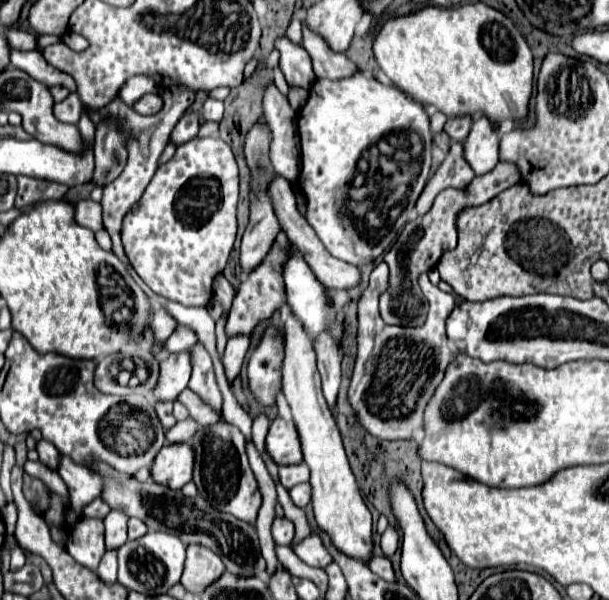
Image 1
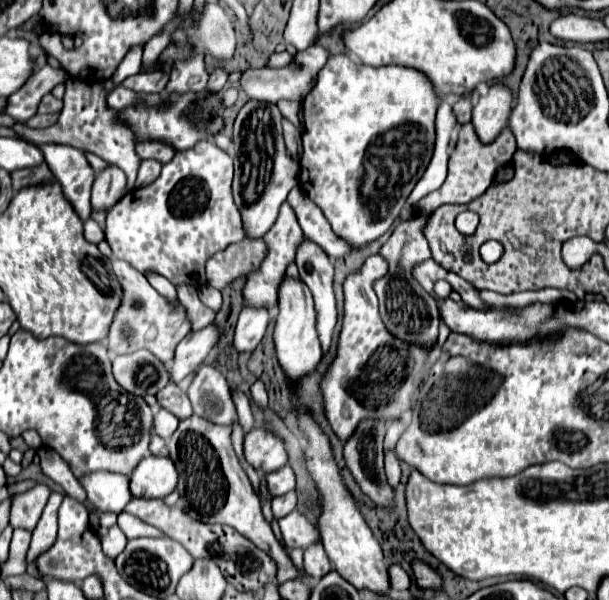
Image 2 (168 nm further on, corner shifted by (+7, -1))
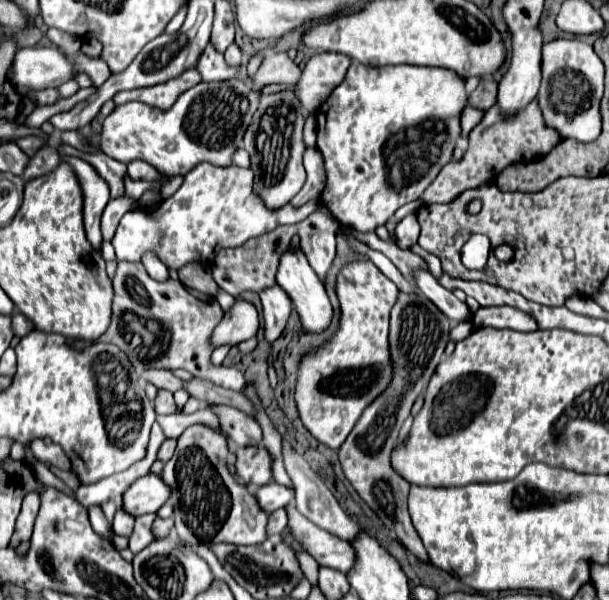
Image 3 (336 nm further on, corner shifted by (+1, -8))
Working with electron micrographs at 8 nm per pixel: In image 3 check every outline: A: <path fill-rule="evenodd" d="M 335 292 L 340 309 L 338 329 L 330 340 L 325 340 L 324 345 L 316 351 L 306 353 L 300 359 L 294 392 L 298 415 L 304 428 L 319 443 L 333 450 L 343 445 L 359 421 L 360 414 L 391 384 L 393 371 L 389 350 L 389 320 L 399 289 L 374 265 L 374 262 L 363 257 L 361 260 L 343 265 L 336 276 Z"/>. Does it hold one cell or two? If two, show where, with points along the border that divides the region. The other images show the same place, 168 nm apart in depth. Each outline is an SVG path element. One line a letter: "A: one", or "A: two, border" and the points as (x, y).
A: one

